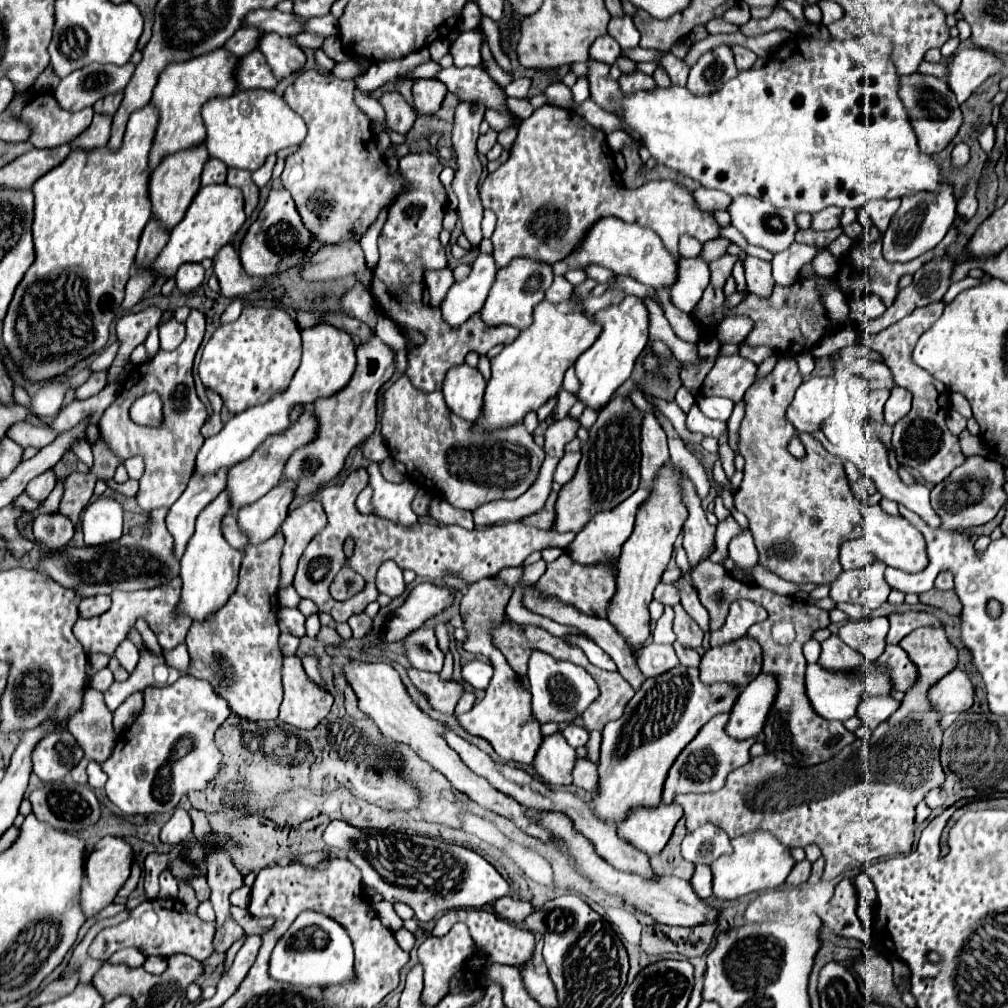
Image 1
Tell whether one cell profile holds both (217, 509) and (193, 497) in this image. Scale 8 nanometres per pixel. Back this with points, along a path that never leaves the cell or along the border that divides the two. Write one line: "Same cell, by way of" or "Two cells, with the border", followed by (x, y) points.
Two cells, with the border (180, 559), (184, 555), (186, 544), (194, 535), (195, 523), (200, 512), (212, 500), (215, 500), (220, 492), (226, 489)

